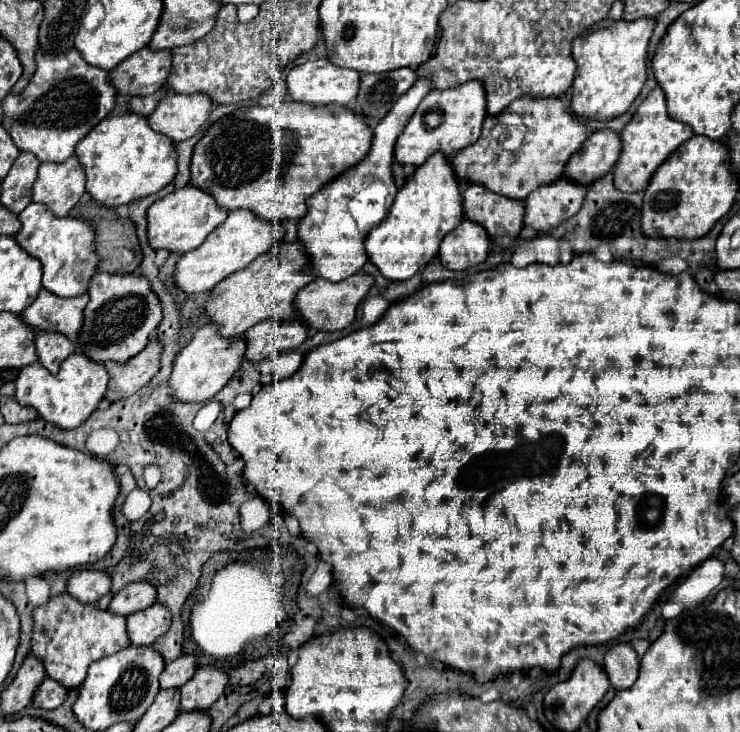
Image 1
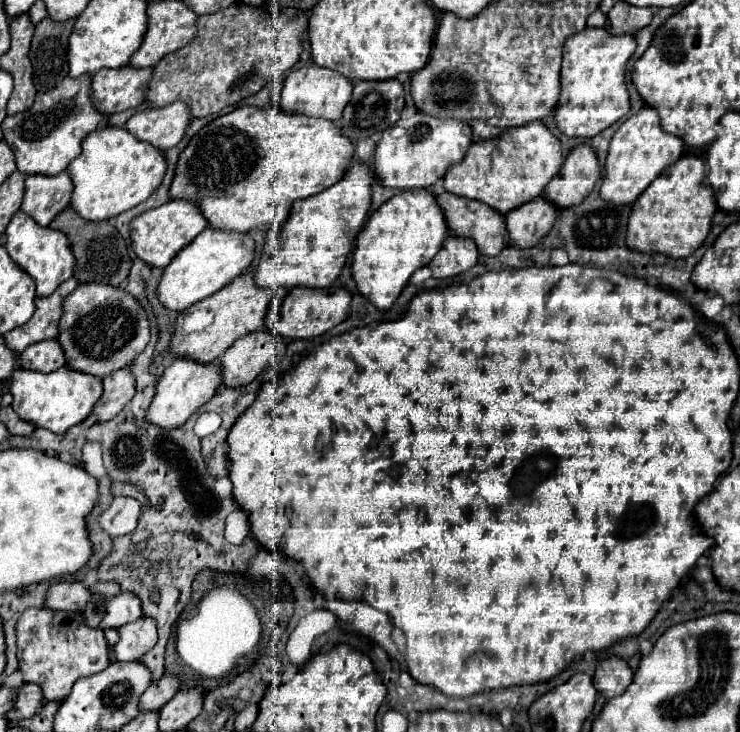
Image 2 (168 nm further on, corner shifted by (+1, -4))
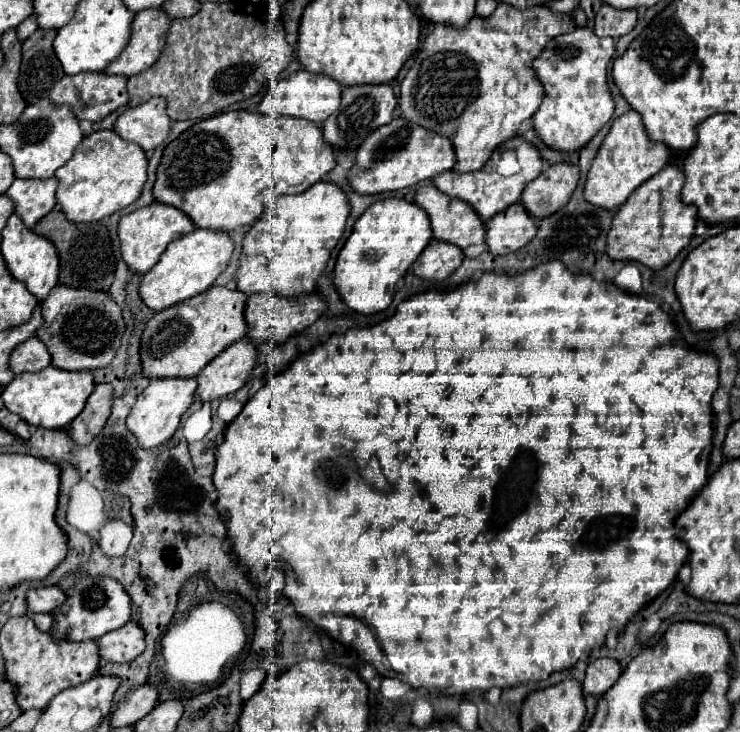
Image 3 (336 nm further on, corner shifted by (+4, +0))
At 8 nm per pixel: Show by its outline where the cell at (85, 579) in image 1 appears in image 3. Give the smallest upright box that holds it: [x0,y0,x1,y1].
[28,586,66,612]

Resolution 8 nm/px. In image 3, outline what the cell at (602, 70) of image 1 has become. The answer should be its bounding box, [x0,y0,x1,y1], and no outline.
[534,26,614,152]

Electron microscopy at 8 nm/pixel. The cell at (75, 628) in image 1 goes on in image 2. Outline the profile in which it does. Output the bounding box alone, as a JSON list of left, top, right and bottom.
[15,608,109,702]

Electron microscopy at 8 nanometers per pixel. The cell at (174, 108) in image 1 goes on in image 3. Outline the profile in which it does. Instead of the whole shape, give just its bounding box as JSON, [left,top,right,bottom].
[114,98,172,150]

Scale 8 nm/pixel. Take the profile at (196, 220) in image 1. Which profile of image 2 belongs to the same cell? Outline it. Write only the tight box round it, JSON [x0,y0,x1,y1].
[131,200,207,268]

